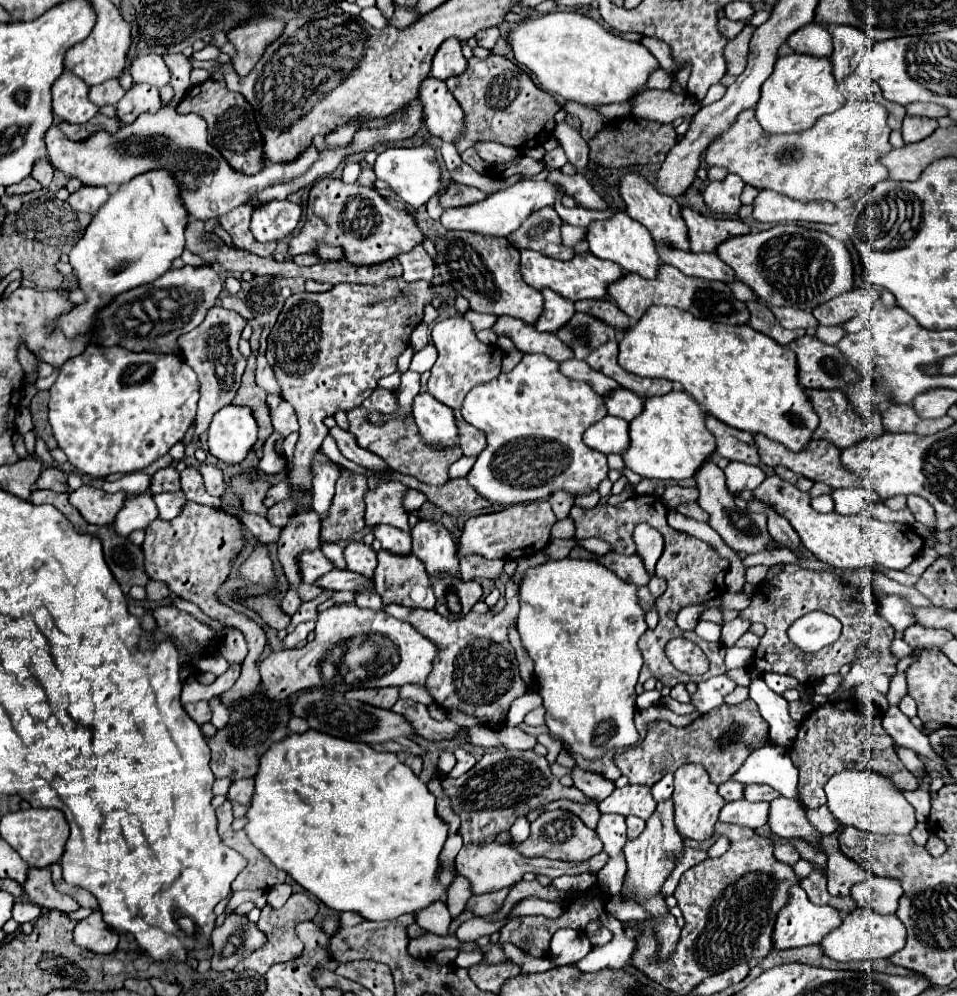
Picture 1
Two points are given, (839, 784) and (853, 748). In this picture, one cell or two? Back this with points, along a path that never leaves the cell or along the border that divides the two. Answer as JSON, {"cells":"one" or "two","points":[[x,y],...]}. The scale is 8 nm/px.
{"cells":"two","points":[[826,805],[826,783],[834,775],[840,774],[845,770],[858,769],[863,771],[872,769],[875,773],[889,778],[903,792]]}

